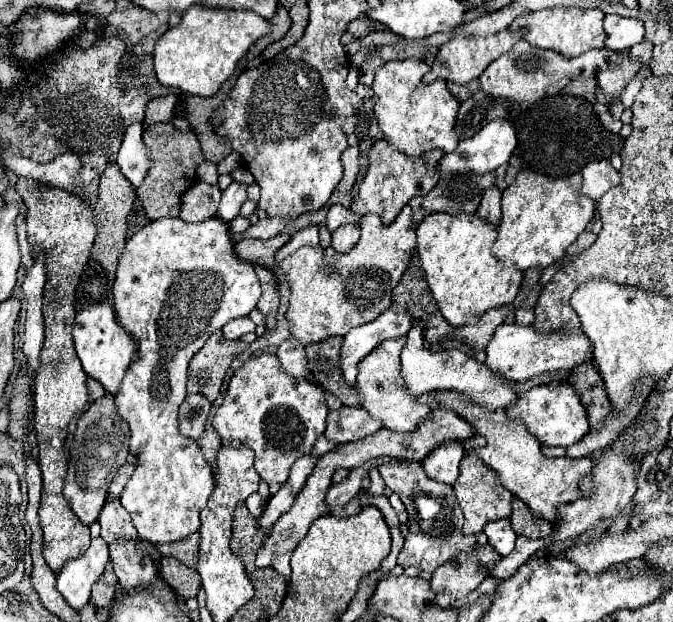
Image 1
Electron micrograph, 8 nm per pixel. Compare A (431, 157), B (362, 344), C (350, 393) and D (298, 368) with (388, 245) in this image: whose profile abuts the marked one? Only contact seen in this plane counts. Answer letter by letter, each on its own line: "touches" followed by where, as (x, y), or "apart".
A: touches (380, 216)
B: touches (369, 321)
C: touches (323, 339)
D: touches (297, 341)

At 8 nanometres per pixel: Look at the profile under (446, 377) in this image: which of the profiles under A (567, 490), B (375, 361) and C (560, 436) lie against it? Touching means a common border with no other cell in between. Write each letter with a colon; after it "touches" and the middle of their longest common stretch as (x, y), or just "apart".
A: touches (468, 400)
B: touches (400, 370)
C: touches (512, 403)

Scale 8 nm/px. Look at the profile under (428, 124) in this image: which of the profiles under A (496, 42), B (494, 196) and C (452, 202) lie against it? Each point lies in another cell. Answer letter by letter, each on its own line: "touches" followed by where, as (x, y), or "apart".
A: touches (433, 81)
B: apart
C: apart

